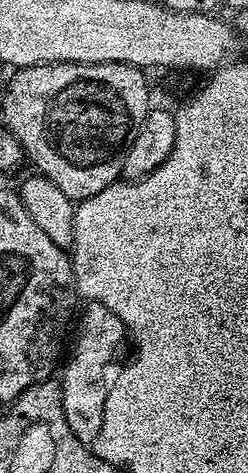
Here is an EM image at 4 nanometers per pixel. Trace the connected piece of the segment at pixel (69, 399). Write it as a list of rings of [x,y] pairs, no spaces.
[[[88,301],[75,322],[71,345],[66,355],[60,383],[63,392],[64,418],[76,438],[86,444],[97,441],[102,432],[103,412],[108,390],[105,370],[127,342],[127,331],[115,312],[106,305]]]

